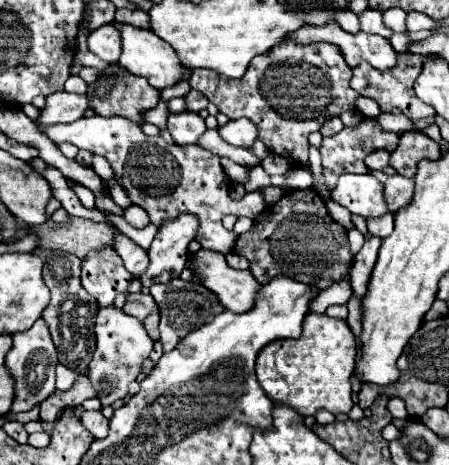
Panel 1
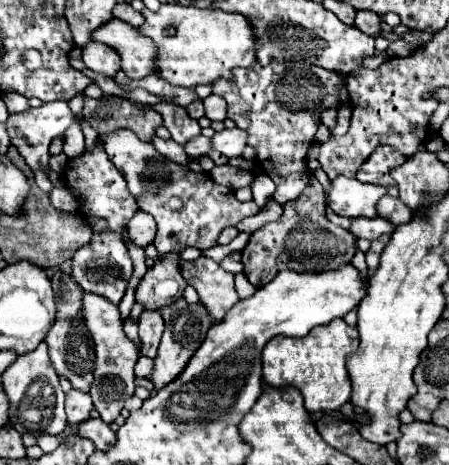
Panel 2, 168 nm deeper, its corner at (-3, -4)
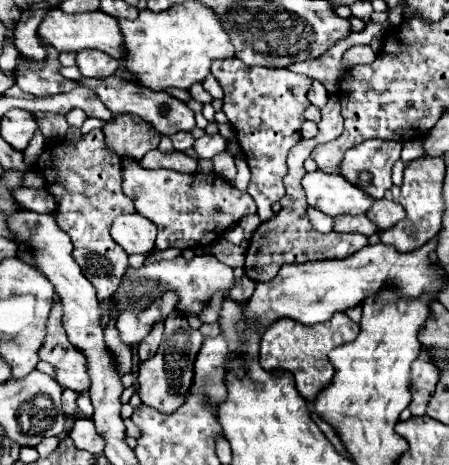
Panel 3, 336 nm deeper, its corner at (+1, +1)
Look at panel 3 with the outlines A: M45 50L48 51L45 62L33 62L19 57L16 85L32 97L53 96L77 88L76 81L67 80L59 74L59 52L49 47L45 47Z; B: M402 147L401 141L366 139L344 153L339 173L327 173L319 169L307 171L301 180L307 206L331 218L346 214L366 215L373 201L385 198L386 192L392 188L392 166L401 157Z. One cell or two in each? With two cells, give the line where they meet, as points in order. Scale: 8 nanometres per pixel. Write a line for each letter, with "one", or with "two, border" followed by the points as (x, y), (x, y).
A: one
B: two, border (339, 172), (345, 179), (359, 187), (373, 200)

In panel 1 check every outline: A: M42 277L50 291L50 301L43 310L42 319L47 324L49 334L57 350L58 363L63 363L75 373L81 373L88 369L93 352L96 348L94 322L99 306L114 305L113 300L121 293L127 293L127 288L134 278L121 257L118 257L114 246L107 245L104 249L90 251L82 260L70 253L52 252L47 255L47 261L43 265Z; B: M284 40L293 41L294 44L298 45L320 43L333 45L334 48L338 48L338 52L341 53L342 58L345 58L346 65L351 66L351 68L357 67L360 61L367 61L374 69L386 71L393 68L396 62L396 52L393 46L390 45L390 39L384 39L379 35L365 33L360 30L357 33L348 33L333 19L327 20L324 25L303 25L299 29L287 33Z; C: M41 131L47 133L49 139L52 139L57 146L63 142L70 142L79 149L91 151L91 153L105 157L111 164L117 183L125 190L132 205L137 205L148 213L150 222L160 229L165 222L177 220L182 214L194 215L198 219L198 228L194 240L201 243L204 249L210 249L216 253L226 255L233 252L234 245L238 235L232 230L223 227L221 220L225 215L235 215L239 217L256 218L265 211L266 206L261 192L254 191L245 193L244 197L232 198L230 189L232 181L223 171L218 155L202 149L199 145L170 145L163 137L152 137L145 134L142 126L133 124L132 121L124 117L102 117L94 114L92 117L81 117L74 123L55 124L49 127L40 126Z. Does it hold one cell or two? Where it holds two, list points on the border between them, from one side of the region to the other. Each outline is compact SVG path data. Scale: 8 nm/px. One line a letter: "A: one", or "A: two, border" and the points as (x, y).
A: two, border (82, 260), (80, 262), (80, 284), (99, 305)
B: one
C: one

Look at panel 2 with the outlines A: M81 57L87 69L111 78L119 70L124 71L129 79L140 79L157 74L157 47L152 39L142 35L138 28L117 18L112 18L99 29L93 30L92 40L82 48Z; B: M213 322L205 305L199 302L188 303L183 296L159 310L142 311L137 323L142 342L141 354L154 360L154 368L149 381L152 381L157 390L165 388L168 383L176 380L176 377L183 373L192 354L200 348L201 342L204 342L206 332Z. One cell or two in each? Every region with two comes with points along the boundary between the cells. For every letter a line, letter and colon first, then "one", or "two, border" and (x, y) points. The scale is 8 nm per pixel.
A: two, border (91, 42), (95, 40), (111, 47), (119, 56), (121, 69)
B: two, border (159, 310), (164, 327), (154, 358)

